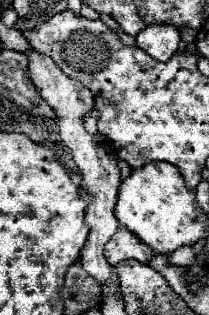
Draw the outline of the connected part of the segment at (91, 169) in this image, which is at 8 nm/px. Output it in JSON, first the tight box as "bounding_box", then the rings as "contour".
{"bounding_box":[26,50,122,284],"contour":[[[34,50],[26,52],[26,56],[28,56],[30,80],[38,88],[40,96],[56,110],[62,142],[74,154],[74,162],[76,162],[76,166],[80,168],[80,174],[82,174],[82,188],[92,194],[92,202],[86,208],[86,224],[90,226],[90,236],[88,236],[88,242],[84,244],[80,256],[82,256],[84,270],[102,284],[104,280],[110,278],[110,270],[112,270],[110,264],[106,262],[102,250],[104,250],[104,244],[118,230],[118,220],[114,216],[114,206],[116,206],[116,200],[118,200],[118,188],[120,188],[120,182],[122,182],[118,160],[116,160],[116,156],[108,154],[98,144],[98,140],[92,134],[88,134],[84,130],[82,116],[86,112],[94,110],[94,96],[92,96],[92,92],[88,88],[84,88],[80,82],[68,78],[56,64],[52,64],[52,58],[48,58],[48,56],[40,54],[40,52],[34,52]]]}

